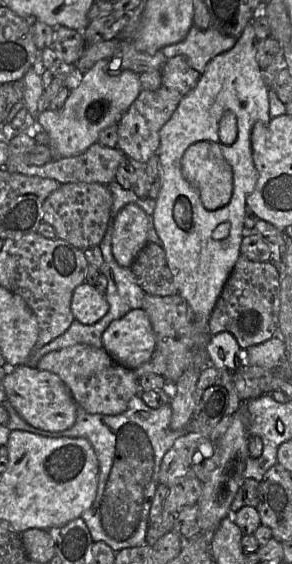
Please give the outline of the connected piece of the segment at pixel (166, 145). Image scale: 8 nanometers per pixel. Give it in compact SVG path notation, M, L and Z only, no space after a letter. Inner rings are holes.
M251 22L230 50L217 55L207 65L196 87L181 100L160 130L156 155L160 160L162 185L155 199L154 227L162 241L178 294L186 300L193 321L201 331L208 329L209 317L241 254L244 218L248 212L246 198L254 190L258 179L251 147L252 128L258 121L268 122L271 119L270 88L263 80L262 69L256 59L257 42ZM225 111L231 111L237 119L237 137L232 144L222 143L219 137L219 121ZM204 140L219 144L233 171L231 200L216 210L204 207L199 192L182 172L182 160L188 147Z

